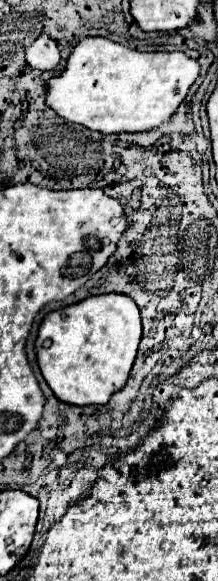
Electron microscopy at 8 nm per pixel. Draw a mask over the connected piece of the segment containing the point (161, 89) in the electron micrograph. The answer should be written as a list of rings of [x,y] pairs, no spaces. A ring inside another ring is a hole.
[[[83,38],[61,74],[47,80],[45,102],[57,116],[103,134],[153,130],[183,102],[199,76],[197,60],[183,52],[139,52],[109,38]]]

